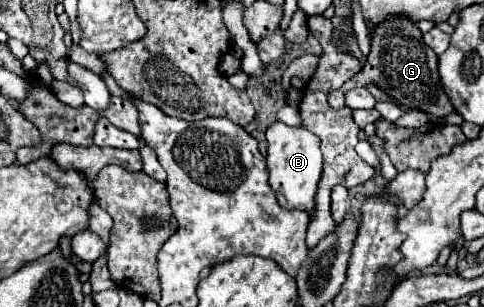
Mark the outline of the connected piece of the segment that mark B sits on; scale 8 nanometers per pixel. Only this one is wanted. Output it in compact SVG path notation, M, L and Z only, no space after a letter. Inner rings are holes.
M273 122L267 128L267 170L269 184L279 198L279 206L287 210L303 210L315 216L315 192L321 178L321 150L319 138L305 128L291 128L281 122Z

